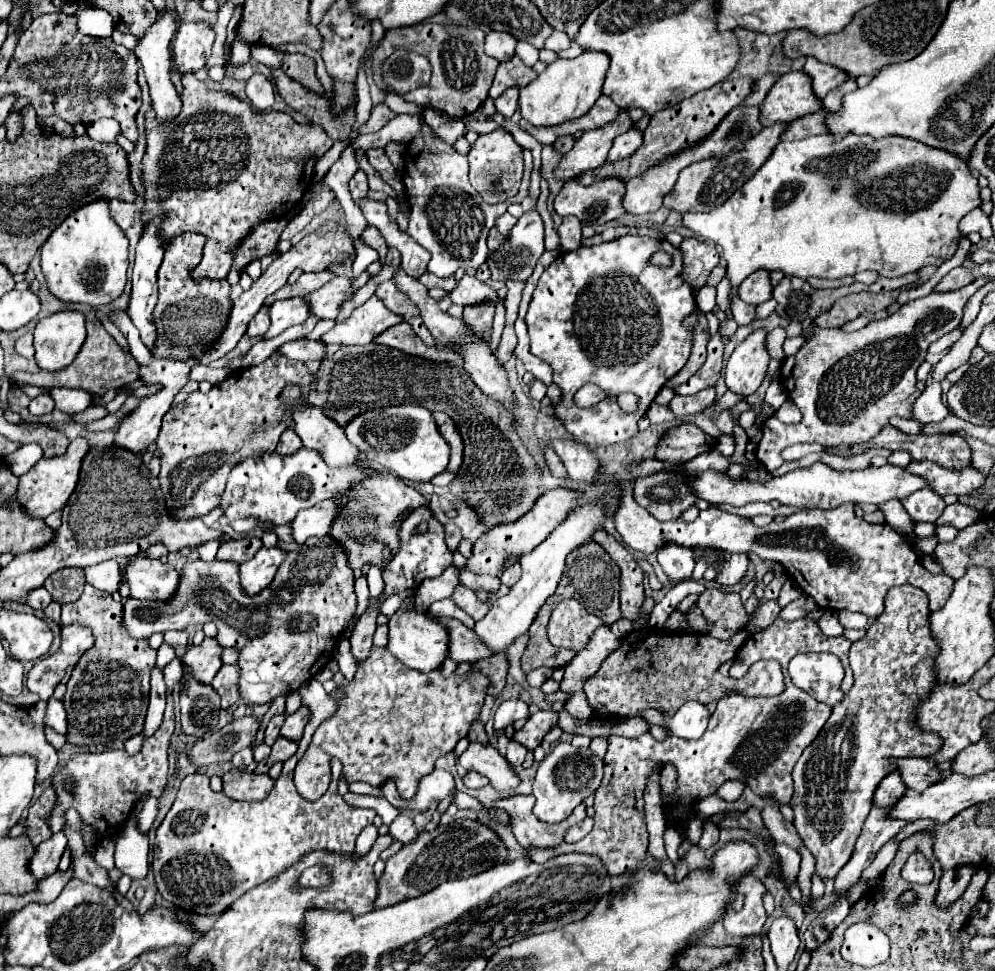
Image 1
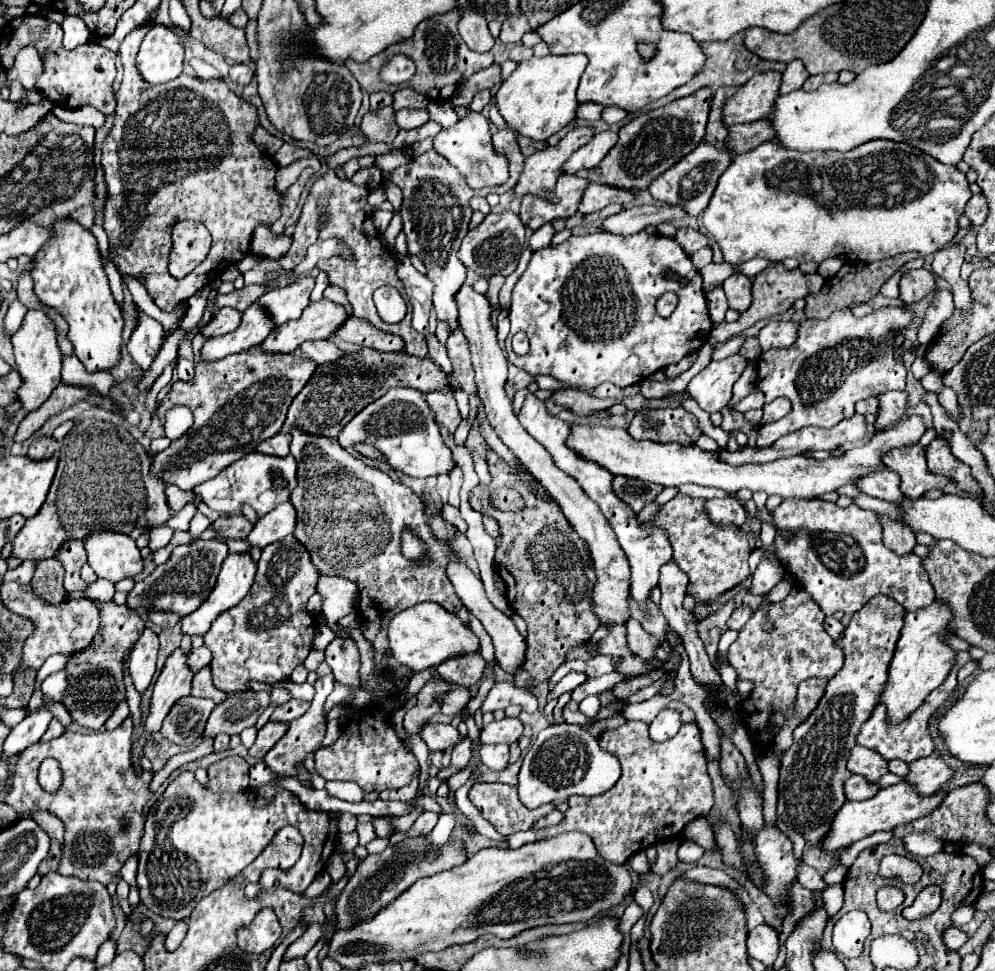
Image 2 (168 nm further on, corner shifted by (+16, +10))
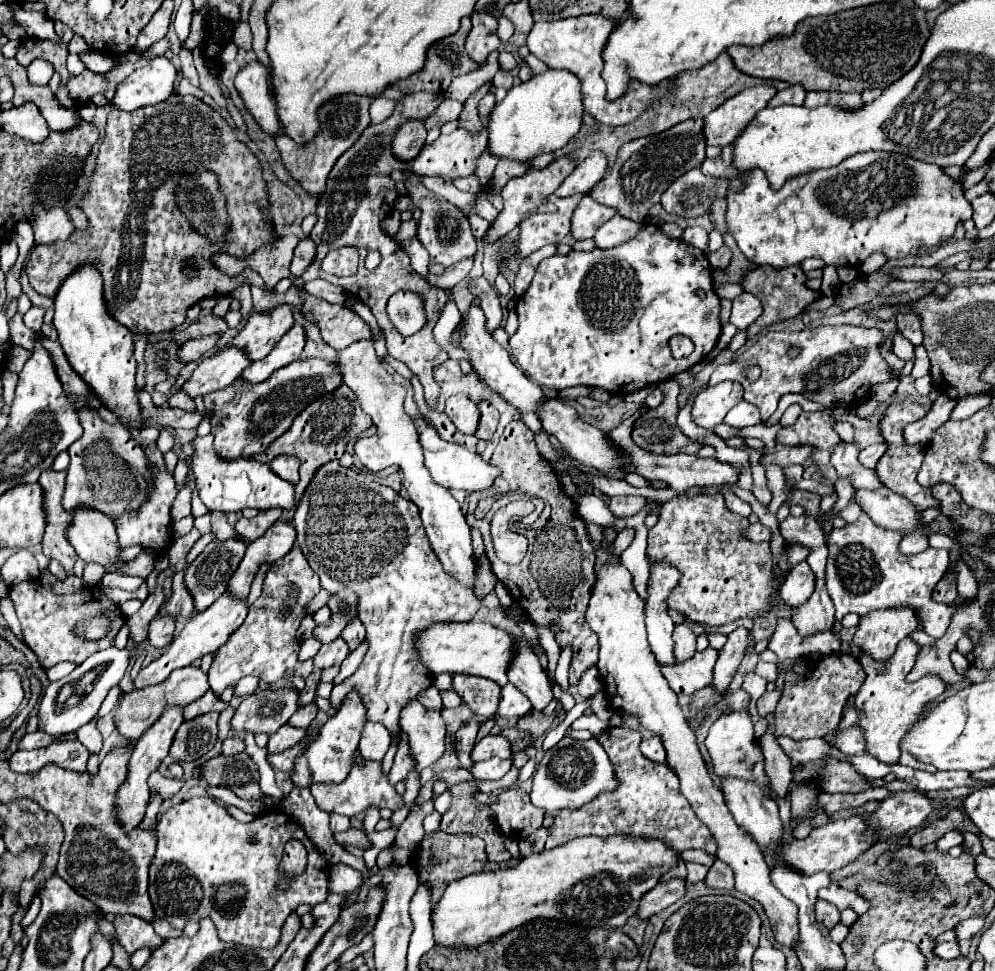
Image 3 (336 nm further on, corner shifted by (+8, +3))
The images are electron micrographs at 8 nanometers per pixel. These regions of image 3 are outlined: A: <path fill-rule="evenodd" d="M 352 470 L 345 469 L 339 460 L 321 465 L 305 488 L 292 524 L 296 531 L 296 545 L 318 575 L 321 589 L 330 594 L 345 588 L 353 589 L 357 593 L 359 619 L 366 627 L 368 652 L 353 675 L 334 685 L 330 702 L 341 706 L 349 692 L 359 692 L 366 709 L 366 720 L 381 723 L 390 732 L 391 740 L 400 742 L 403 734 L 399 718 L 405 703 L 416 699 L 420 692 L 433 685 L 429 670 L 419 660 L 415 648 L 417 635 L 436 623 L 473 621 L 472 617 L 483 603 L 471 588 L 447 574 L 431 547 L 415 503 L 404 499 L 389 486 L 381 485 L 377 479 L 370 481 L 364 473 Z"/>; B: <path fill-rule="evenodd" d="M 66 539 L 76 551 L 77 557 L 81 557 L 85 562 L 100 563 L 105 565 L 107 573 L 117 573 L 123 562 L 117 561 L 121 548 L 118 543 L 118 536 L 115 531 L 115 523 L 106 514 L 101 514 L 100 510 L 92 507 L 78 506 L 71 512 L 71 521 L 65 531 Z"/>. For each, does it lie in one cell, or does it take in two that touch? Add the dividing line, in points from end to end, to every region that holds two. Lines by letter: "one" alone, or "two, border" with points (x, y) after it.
A: one
B: one

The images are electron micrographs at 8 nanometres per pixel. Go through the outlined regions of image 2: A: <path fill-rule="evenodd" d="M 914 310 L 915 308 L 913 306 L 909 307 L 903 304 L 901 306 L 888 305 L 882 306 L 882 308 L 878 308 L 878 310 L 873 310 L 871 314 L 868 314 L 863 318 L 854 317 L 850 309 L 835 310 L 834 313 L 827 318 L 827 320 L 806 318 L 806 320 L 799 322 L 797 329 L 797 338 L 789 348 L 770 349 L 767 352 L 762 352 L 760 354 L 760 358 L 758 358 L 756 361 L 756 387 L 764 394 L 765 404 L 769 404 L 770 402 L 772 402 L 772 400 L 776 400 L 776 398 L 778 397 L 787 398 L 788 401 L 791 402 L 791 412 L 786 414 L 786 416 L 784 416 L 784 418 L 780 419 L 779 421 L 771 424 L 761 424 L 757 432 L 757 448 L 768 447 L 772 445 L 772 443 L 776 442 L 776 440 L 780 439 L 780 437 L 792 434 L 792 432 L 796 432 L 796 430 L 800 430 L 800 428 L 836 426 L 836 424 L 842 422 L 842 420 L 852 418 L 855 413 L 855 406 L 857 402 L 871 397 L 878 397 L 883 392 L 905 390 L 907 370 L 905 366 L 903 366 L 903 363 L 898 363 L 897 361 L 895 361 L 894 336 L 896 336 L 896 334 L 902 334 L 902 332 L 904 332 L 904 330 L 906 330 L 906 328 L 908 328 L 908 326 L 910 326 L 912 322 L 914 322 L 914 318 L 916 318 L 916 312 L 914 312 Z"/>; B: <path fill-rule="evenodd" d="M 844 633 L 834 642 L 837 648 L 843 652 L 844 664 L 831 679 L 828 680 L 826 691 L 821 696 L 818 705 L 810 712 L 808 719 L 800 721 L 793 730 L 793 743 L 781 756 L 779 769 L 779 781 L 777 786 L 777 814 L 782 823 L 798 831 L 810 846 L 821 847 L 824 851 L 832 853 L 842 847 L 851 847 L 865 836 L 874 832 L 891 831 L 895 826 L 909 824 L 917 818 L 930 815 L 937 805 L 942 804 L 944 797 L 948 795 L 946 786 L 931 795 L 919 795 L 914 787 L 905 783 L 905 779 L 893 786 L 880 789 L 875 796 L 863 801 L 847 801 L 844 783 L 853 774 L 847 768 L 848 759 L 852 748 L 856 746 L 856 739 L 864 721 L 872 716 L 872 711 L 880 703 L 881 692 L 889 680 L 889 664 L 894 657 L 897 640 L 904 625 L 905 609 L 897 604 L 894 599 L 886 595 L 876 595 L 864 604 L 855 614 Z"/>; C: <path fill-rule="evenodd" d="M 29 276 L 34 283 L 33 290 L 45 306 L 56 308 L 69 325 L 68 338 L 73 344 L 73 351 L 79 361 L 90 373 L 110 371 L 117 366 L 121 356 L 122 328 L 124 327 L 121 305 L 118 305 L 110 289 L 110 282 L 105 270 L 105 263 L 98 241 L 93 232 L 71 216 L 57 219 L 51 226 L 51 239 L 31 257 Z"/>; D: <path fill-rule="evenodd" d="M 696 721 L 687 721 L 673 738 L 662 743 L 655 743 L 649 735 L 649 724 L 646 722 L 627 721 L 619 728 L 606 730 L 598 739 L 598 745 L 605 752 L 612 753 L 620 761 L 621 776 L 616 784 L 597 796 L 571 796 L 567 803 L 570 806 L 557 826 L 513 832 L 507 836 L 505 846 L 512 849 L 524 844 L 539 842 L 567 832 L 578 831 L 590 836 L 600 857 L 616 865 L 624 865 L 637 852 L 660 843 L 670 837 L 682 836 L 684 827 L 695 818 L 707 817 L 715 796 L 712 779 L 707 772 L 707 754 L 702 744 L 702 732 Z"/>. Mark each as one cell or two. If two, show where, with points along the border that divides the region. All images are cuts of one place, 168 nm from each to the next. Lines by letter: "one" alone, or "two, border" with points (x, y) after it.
A: one
B: two, border (847, 801), (835, 813), (831, 827), (820, 842), (821, 846)
C: one
D: one

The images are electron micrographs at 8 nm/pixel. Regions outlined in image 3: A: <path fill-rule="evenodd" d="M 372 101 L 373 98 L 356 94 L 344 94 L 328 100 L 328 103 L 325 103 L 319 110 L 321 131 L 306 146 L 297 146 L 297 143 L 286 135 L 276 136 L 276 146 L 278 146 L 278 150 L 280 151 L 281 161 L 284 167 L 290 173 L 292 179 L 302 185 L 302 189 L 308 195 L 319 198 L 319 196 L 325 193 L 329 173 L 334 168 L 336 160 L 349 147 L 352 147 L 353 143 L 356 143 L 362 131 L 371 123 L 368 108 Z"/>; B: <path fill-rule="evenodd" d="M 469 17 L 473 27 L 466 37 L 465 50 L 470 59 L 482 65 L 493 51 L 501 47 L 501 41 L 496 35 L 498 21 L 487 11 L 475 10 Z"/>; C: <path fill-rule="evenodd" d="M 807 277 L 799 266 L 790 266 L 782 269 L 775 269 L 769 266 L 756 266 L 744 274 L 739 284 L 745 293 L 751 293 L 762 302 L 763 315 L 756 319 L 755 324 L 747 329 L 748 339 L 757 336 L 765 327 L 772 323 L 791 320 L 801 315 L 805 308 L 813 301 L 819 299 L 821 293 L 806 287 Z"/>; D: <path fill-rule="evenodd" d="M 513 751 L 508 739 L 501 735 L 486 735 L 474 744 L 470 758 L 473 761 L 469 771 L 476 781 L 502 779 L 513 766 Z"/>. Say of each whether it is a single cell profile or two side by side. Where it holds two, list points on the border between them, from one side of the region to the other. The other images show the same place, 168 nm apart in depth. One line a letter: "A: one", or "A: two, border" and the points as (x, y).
A: one
B: one
C: one
D: two, border (510, 759), (491, 756), (486, 760), (479, 760), (473, 764)

